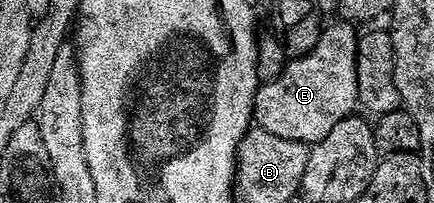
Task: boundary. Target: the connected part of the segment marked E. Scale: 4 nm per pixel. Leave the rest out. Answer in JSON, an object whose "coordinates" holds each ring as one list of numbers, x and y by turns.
{"coordinates":[[339,20,333,26,325,25,320,32,318,44,310,52,293,57,291,61,285,65,284,70,274,80,263,83,256,91,256,99,252,105,255,125,261,126,266,132,274,132,274,136,282,136,282,140,298,140,305,144,315,144,321,142,328,135,330,128,334,128,334,124,338,124,338,120,349,117,353,113,352,109,357,109,360,93,358,92,358,80,356,79,356,44,358,41,358,30,351,21]]}

